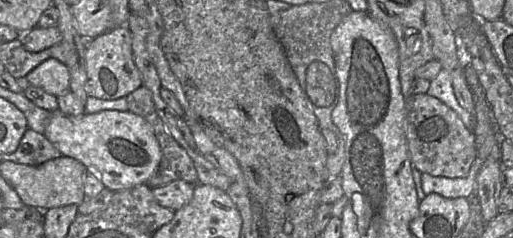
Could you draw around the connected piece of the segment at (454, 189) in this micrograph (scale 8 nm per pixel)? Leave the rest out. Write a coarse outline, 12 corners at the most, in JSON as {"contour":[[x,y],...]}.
{"contour":[[476,156],[467,176],[449,178],[422,173],[423,192],[447,198],[476,193],[484,160]]}

